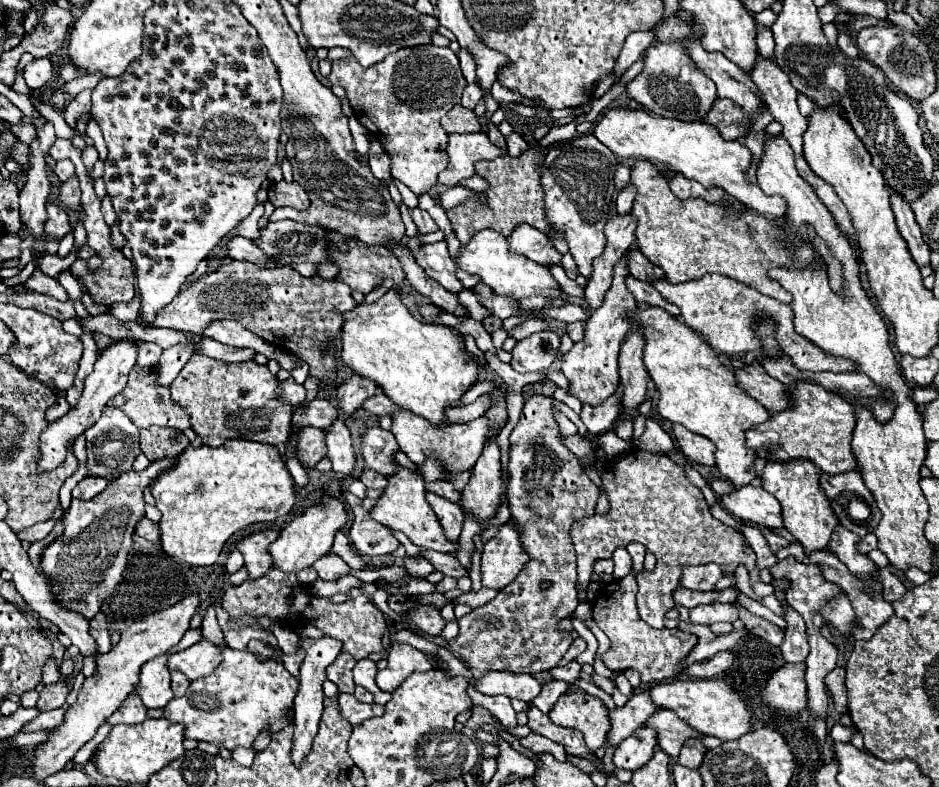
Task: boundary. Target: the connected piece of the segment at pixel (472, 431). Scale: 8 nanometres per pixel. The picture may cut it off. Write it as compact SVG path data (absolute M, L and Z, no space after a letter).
M395 412L391 420L393 420L391 432L401 446L401 452L407 454L407 458L413 464L421 464L425 458L433 456L433 458L439 458L445 470L451 474L457 474L461 470L471 470L483 450L483 444L499 434L499 430L493 432L487 416L481 416L467 424L451 424L449 428L435 428L429 420L415 416L411 412Z

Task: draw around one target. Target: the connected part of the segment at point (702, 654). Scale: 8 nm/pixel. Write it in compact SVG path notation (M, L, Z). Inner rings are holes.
M681 622L679 628L685 628L687 632L697 634L697 638L699 638L697 646L693 648L693 652L683 662L685 666L689 666L693 662L699 662L699 660L705 660L705 658L709 658L709 656L713 656L713 654L717 654L721 650L731 650L739 642L739 638L749 634L749 628L731 630L729 634L713 634L709 630L709 626L695 626L695 624L687 624L687 622Z

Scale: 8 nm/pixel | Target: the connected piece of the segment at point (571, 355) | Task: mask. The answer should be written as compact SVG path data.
M621 258L621 262L615 266L613 284L607 290L603 304L589 316L589 320L585 324L585 336L583 336L583 340L579 340L577 344L573 344L573 348L563 358L561 372L571 382L571 392L569 394L575 396L575 398L579 398L583 404L597 406L605 398L609 398L611 394L615 394L615 390L619 386L617 352L619 352L619 348L621 348L627 332L631 330L629 328L629 310L633 312L633 308L637 306L637 302L633 300L633 294L625 288L625 276L629 276L627 258Z

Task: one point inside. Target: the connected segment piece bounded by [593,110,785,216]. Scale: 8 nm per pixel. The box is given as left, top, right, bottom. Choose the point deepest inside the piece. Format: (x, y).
(697, 150)

